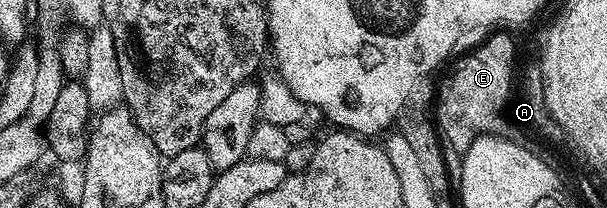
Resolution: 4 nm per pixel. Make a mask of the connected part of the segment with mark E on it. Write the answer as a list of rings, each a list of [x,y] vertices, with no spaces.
[[[499,30],[491,34],[480,46],[470,49],[461,57],[463,58],[453,70],[454,75],[435,104],[438,131],[449,149],[445,153],[445,165],[448,168],[450,183],[455,186],[460,185],[462,180],[462,156],[476,138],[487,133],[489,120],[497,114],[497,110],[505,100],[507,82],[509,82],[511,48],[507,46],[507,38],[503,38],[503,30]]]

